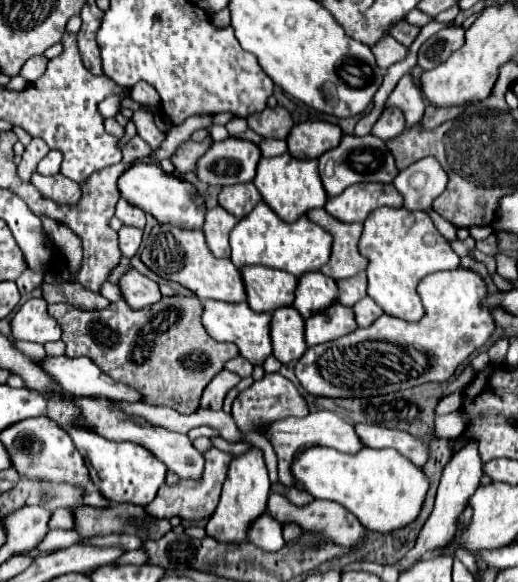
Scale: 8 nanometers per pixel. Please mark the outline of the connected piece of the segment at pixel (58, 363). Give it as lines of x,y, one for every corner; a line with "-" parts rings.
48,357
40,365
70,393
100,393
112,401
128,403
142,401
142,393
114,381
104,371
100,371
88,357

